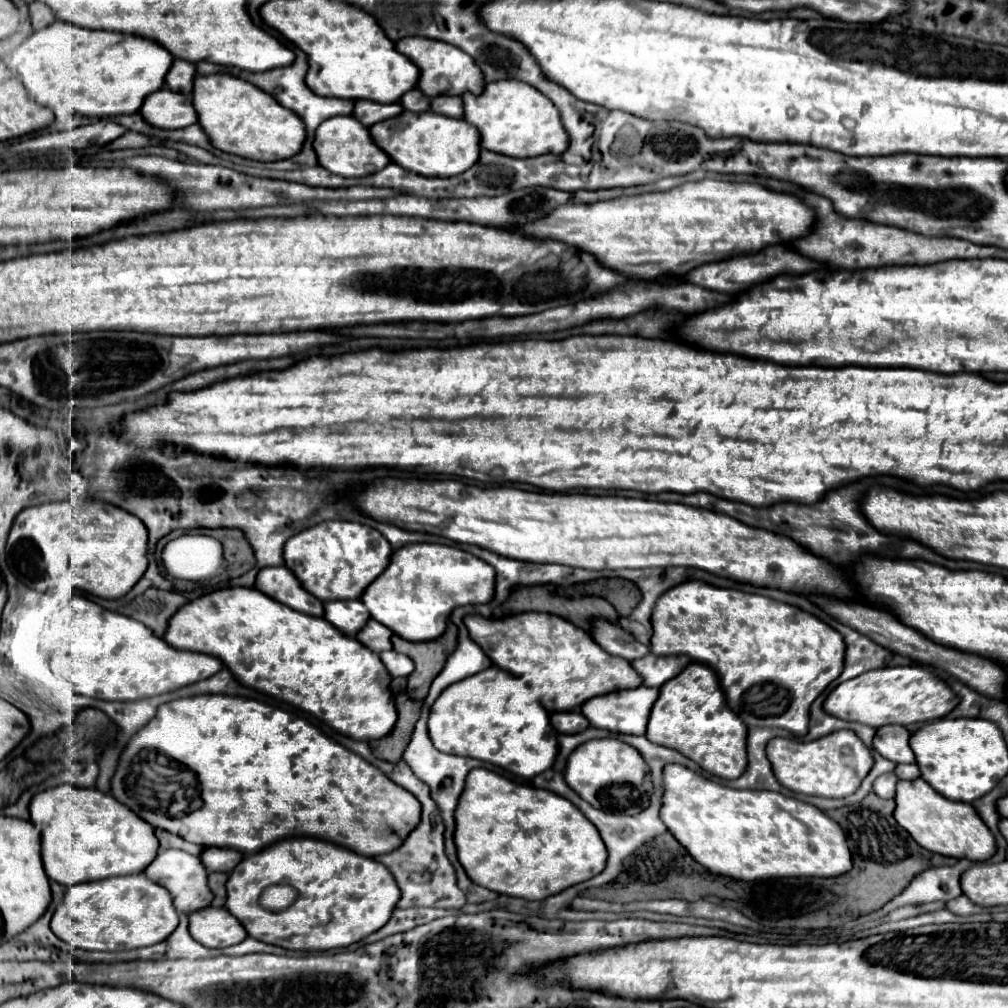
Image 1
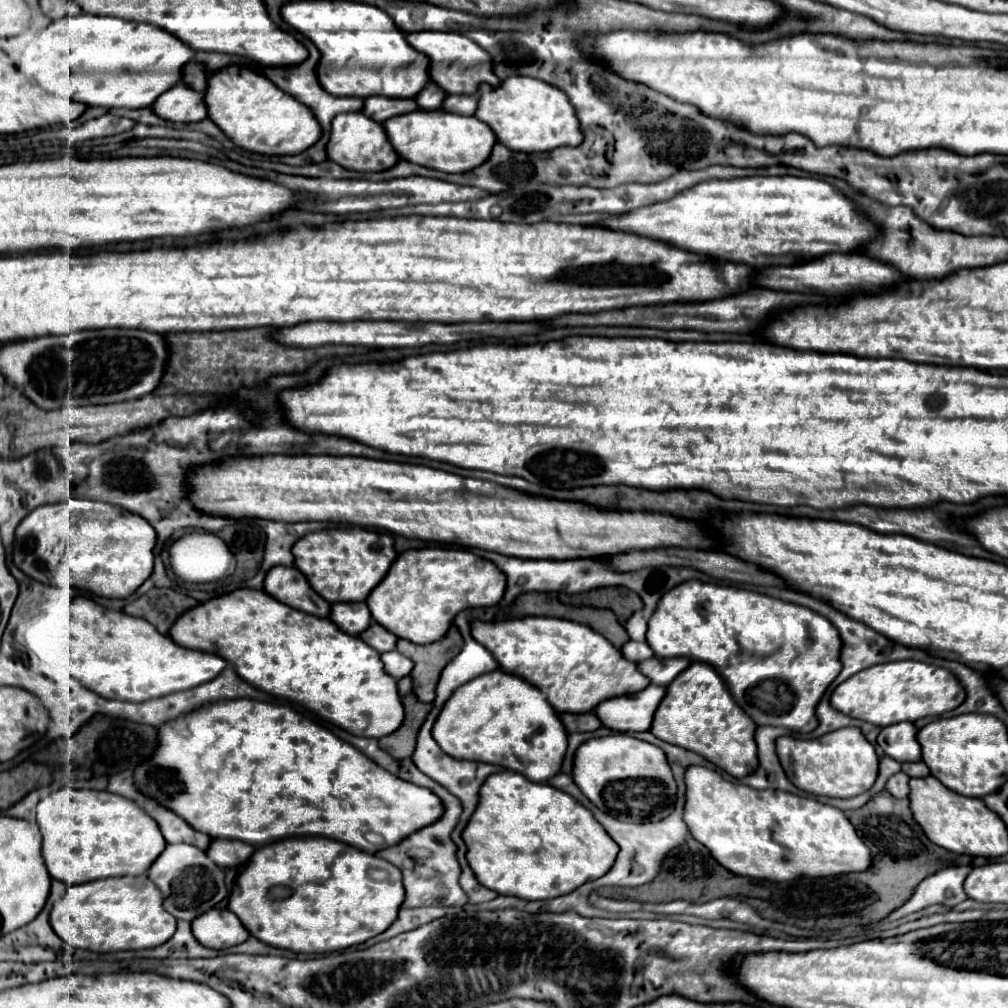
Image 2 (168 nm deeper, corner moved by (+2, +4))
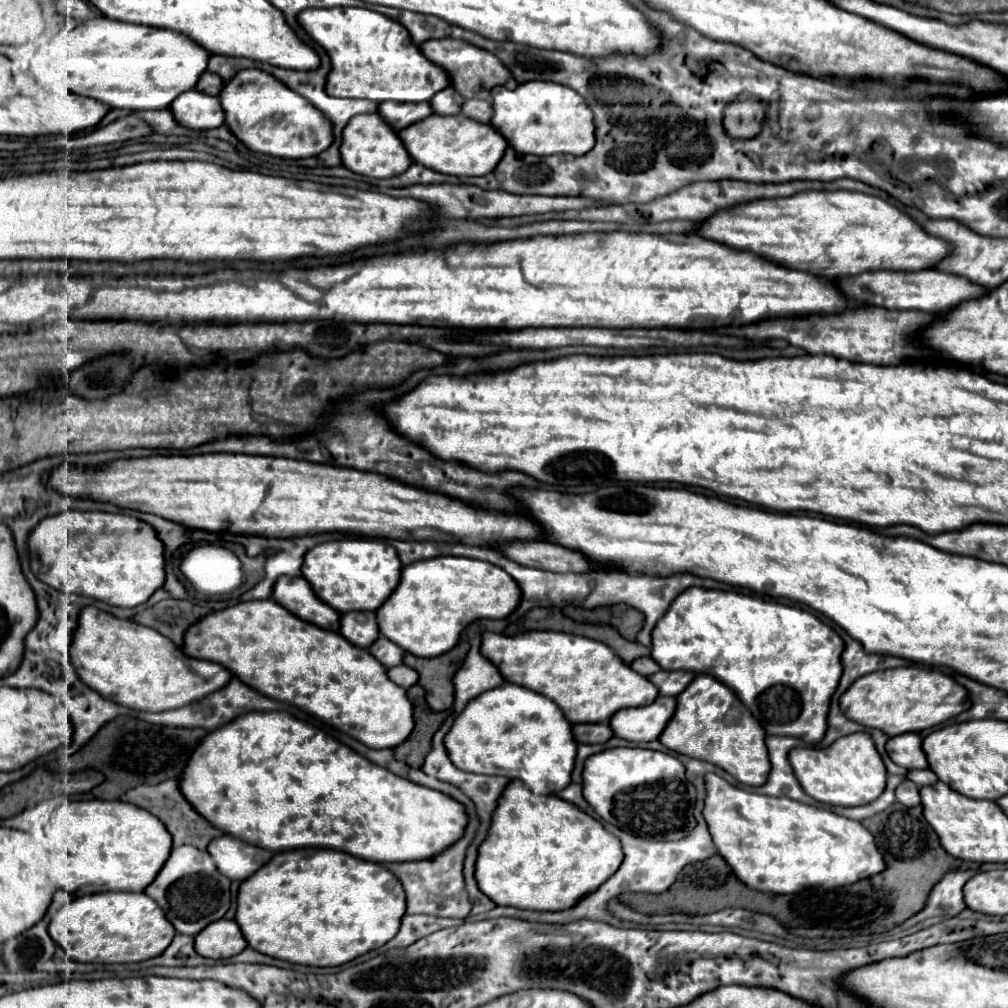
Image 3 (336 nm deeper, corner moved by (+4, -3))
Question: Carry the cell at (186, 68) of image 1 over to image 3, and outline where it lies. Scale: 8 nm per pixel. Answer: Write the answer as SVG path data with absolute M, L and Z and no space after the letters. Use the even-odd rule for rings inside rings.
M205 71L199 77L197 85L195 85L195 89L205 93L205 95L219 95L221 87L223 87L223 79L219 75L215 75L215 73L209 73L209 71Z

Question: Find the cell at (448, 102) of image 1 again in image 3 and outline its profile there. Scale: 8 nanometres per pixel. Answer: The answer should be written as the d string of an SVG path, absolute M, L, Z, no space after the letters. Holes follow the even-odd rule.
M491 97L487 99L469 99L463 103L461 107L461 113L469 119L475 119L479 123L489 123L491 119Z

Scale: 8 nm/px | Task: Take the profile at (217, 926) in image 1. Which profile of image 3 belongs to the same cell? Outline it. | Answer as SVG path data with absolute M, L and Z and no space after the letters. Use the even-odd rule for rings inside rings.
M219 919L215 925L207 925L199 937L195 937L195 951L209 959L227 959L241 953L247 947L245 937L235 921Z

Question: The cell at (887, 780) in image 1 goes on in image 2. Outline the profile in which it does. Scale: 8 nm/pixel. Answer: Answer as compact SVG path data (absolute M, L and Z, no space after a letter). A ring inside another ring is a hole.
M897 772L887 780L887 792L895 798L907 798L909 796L909 776L905 772Z

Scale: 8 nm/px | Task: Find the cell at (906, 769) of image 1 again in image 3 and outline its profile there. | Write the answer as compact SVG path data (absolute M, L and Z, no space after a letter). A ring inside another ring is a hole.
M923 769L923 771L907 771L907 779L911 779L915 785L931 785L937 781L937 777L929 771L929 769Z

